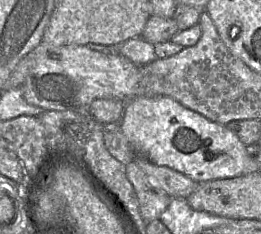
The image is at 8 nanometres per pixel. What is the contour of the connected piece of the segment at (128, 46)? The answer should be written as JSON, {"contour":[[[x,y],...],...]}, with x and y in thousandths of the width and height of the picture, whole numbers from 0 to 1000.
{"contour":[[[510,158],[456,188],[395,192],[337,184],[341,209],[391,226],[464,231],[525,282],[544,282],[602,252],[590,192],[536,158]]]}

